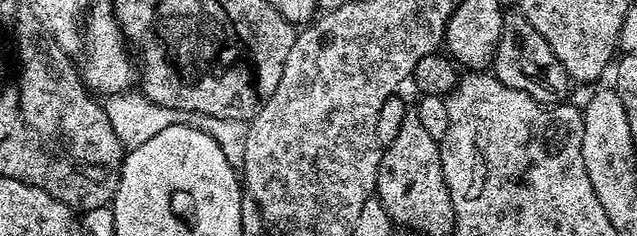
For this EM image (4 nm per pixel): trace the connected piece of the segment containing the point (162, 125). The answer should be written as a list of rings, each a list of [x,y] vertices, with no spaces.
[[[121,93],[111,96],[103,104],[103,108],[110,117],[110,125],[114,125],[114,133],[118,133],[118,141],[126,149],[146,145],[146,141],[150,141],[150,137],[154,137],[157,133],[162,133],[162,129],[170,129],[170,125],[181,123],[206,133],[206,137],[214,137],[214,141],[218,141],[218,149],[222,149],[222,153],[226,153],[226,161],[230,161],[232,167],[240,169],[244,166],[248,123],[243,119],[223,119],[222,117],[199,115],[193,111],[166,109],[162,105],[150,101],[142,93]]]

